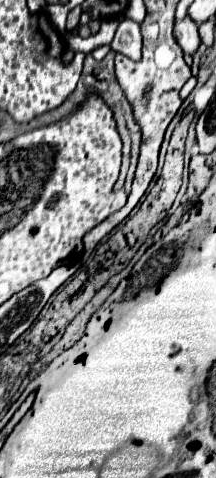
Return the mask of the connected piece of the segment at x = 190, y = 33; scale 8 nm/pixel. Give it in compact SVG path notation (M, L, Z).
M184 17L182 21L176 21L174 25L174 39L178 41L182 53L194 55L200 47L200 37L198 37L198 25L190 17Z

